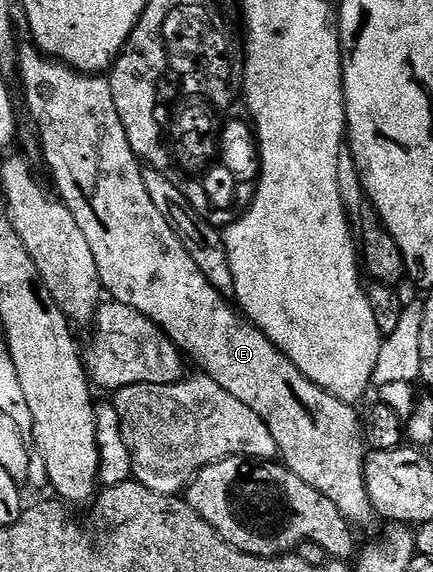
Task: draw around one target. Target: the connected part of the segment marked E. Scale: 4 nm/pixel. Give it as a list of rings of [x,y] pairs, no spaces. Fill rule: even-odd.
[[[20,45],[17,50],[17,79],[19,78],[20,84],[23,85],[23,102],[27,105],[28,116],[35,121],[35,130],[39,133],[40,144],[43,145],[43,158],[47,161],[47,166],[51,169],[52,176],[55,177],[56,188],[59,189],[60,195],[58,194],[58,197],[63,205],[69,208],[69,212],[73,212],[73,220],[77,220],[77,228],[81,228],[81,233],[84,234],[85,241],[88,242],[89,248],[93,252],[93,260],[97,260],[100,287],[106,293],[108,290],[111,293],[108,295],[114,301],[141,312],[141,316],[145,316],[154,326],[159,327],[170,338],[172,344],[186,355],[190,361],[192,358],[199,365],[196,367],[202,373],[208,374],[221,388],[225,388],[225,392],[229,392],[229,396],[234,396],[236,400],[241,400],[241,404],[245,404],[245,408],[251,408],[261,418],[265,428],[269,428],[269,432],[273,434],[273,440],[279,449],[278,457],[281,459],[282,465],[293,471],[297,476],[301,476],[301,480],[305,480],[305,484],[317,488],[317,492],[329,496],[329,500],[333,500],[333,504],[337,504],[337,508],[345,515],[348,522],[358,524],[358,522],[369,521],[370,518],[373,518],[373,511],[369,500],[369,492],[365,488],[365,480],[363,479],[365,443],[361,437],[360,411],[358,409],[355,411],[351,407],[354,405],[350,401],[337,398],[328,393],[327,390],[323,390],[313,384],[281,351],[276,349],[273,343],[252,322],[248,322],[246,317],[224,295],[220,294],[205,280],[205,276],[197,268],[197,264],[193,264],[193,260],[185,252],[181,240],[177,240],[173,228],[169,228],[169,224],[165,224],[165,216],[161,216],[161,212],[157,212],[153,200],[149,200],[149,192],[145,192],[144,167],[129,144],[129,136],[125,136],[125,124],[121,124],[121,116],[117,116],[117,104],[113,104],[113,88],[110,81],[103,76],[81,74],[79,71],[66,66],[63,62],[56,62],[54,58],[49,58],[46,54],[42,54],[34,45],[26,45]]]

